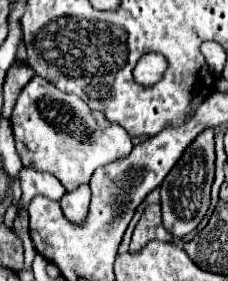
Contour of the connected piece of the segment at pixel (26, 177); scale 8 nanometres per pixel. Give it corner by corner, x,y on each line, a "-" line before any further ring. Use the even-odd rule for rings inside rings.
29,166
25,170
21,170
21,188
23,188
23,196
17,204
17,212
27,210
29,202
35,196
45,196
45,198
53,198
53,200
61,200
65,196
65,188
63,184
53,178
53,174
45,174
45,172
37,172
37,170
29,170

